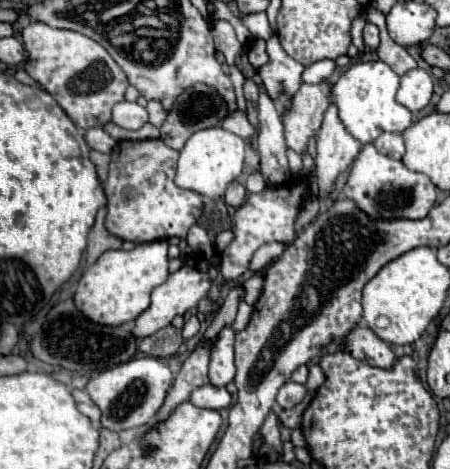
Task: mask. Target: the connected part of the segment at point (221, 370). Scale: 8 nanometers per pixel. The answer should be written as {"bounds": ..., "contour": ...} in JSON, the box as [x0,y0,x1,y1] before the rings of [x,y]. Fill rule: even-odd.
{"bounds":[208,327,234,387],"contour":[[[224,327],[210,349],[208,377],[214,387],[224,387],[234,379],[234,331]]]}

